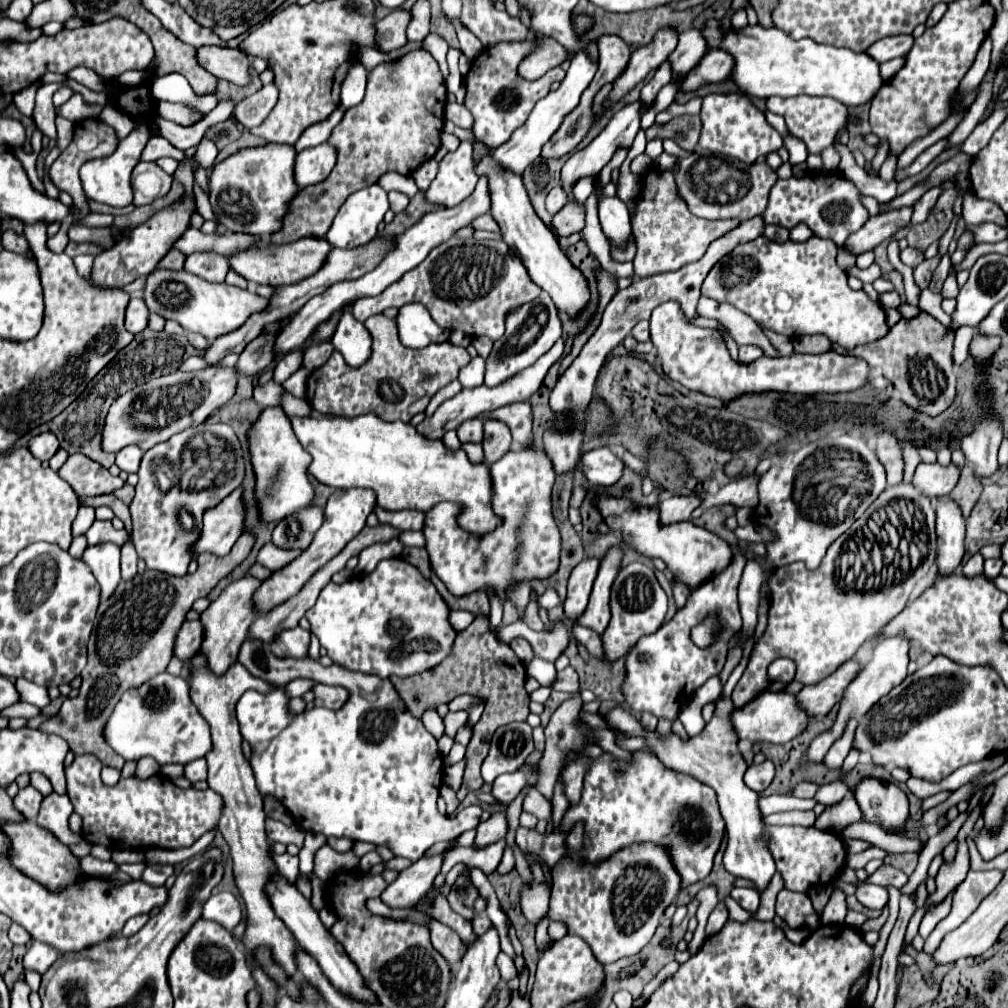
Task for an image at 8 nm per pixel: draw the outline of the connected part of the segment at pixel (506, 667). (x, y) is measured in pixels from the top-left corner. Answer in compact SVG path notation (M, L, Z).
M476 615L476 619L464 631L458 633L450 659L444 659L438 667L420 675L390 677L390 681L400 693L406 709L418 719L424 711L450 703L460 693L468 693L484 701L482 721L478 721L478 725L472 729L472 739L466 747L466 771L458 789L460 801L470 791L476 791L484 785L480 777L480 765L488 755L488 743L494 731L510 721L526 721L526 717L530 715L530 695L524 689L526 665L518 659L518 655L506 641L498 639L498 629L490 629L490 617L486 615Z

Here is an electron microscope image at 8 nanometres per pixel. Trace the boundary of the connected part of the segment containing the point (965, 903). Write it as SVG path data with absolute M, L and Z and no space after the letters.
M998 869L989 871L969 870L966 879L954 891L954 903L952 903L950 915L944 917L936 925L936 929L930 933L930 937L926 939L924 953L932 955L932 951L936 951L938 945L942 943L944 935L968 919L968 915L978 907L978 903L982 903L982 899L988 897L988 893L996 889L998 881L1004 877L1002 873L1004 871L998 871Z

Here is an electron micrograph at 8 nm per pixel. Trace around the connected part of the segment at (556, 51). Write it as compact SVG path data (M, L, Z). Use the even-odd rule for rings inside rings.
M542 37L542 45L528 55L528 59L524 59L524 63L520 63L518 71L520 75L524 75L526 79L538 79L540 75L544 75L548 69L562 65L562 61L566 59L566 51L564 47L558 47L558 43L554 39Z

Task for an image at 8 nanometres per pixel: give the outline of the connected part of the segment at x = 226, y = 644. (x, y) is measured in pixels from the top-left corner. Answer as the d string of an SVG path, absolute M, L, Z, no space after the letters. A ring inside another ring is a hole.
M242 577L238 581L232 581L222 595L210 603L210 607L200 615L202 627L204 627L204 639L200 645L200 653L204 655L208 669L214 671L214 675L224 675L232 663L236 663L240 645L246 641L248 627L256 617L256 609L252 605L252 591L260 585L260 579L254 577Z

